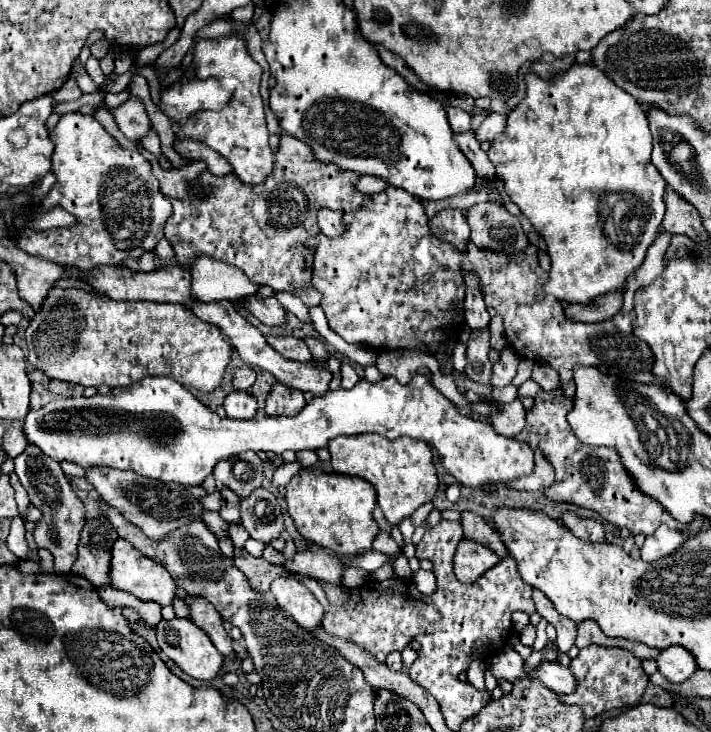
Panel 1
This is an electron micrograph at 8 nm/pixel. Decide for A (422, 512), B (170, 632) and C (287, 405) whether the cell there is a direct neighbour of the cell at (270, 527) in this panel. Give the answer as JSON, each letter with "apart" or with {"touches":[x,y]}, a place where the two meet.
{"A":"apart","B":"apart","C":"apart"}

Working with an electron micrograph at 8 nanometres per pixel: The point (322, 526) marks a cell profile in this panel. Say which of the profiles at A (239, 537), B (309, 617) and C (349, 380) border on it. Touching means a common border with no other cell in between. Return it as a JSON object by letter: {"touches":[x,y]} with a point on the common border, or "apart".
{"A":"apart","B":"apart","C":"apart"}

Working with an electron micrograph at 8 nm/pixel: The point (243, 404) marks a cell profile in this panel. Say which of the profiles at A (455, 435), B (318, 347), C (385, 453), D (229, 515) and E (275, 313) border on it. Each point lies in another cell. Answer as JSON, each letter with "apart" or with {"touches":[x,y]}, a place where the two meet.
{"A":{"touches":[241,419]},"B":"apart","C":"apart","D":"apart","E":"apart"}

